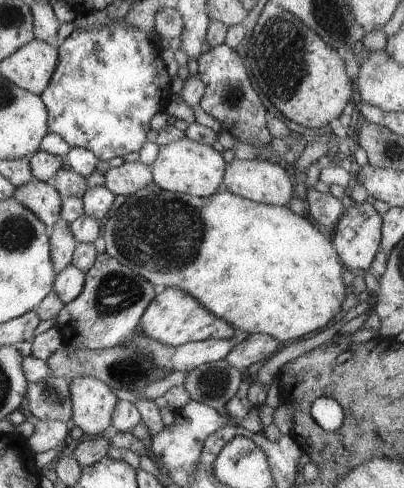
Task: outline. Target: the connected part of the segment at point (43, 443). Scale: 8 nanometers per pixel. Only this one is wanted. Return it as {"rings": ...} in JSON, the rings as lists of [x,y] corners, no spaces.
{"rings":[[[36,421],[34,432],[27,439],[27,446],[36,455],[68,441],[71,425],[61,421]]]}

